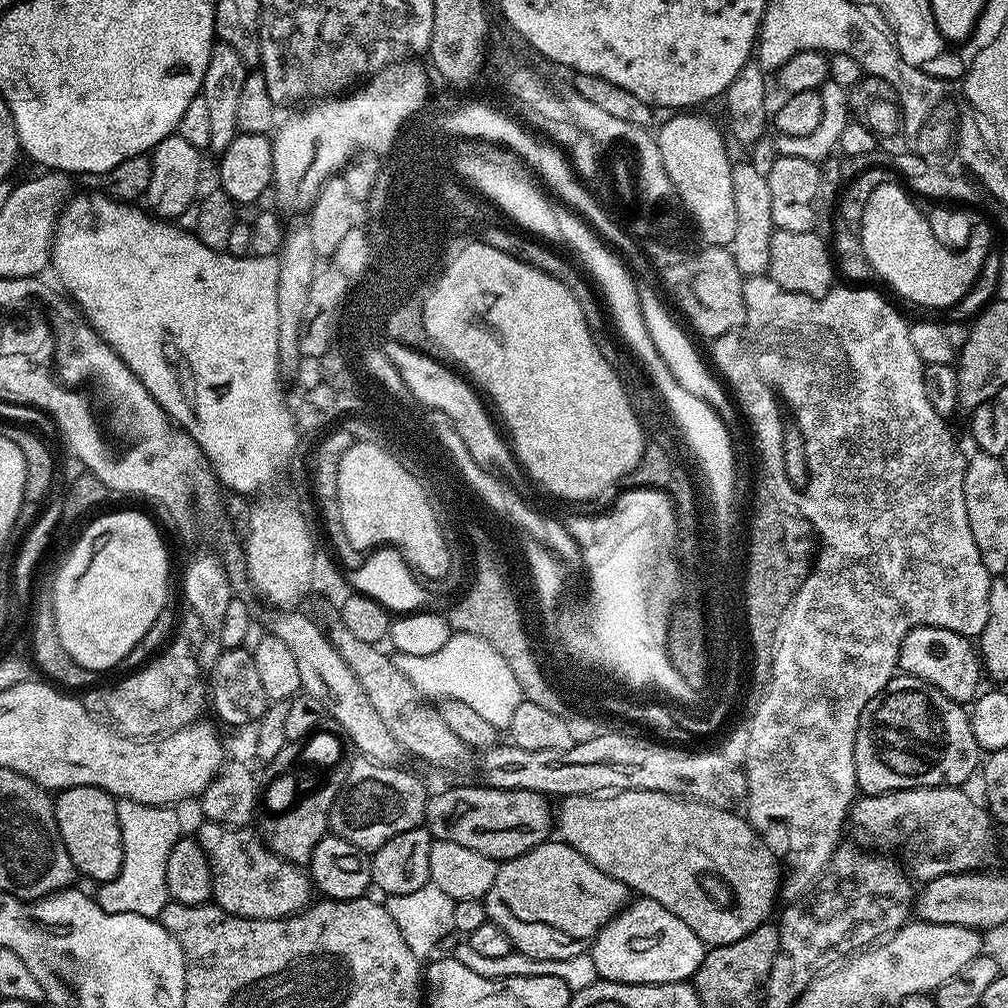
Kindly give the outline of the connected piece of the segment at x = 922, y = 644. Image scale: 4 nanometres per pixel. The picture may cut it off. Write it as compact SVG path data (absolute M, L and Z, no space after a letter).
M923 624L922 627L910 630L910 634L906 634L902 642L898 668L903 675L925 680L957 702L975 700L981 687L979 684L980 676L982 677L982 661L973 641L954 630L938 626Z

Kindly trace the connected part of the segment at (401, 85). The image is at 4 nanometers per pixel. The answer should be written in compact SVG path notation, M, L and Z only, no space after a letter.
M401 62L399 64L392 65L392 67L390 67L390 68L385 68L383 72L381 72L381 73L373 76L373 77L371 77L371 79L369 79L367 81L367 83L365 83L363 86L357 87L355 90L349 91L347 94L341 94L341 95L339 95L339 96L337 96L335 98L325 98L325 99L323 99L323 100L321 100L319 102L313 103L311 106L305 107L303 110L300 110L300 111L304 111L305 110L305 112L300 112L300 113L297 114L297 116L290 117L289 120L286 121L284 125L282 125L283 123L281 123L279 125L279 127L277 127L275 129L274 135L271 137L272 153L274 154L274 170L272 171L272 188L274 189L274 193L276 192L277 198L280 199L281 202L284 203L285 206L288 207L290 211L292 211L292 212L300 212L300 214L307 213L308 209L311 208L313 202L316 200L316 195L319 194L321 186L323 184L325 184L325 182L328 179L330 179L330 177L332 177L336 173L341 172L345 168L347 168L348 165L351 164L352 161L355 160L357 156L359 156L361 154L384 154L384 153L387 153L389 151L389 149L391 149L393 147L393 145L396 144L397 139L398 139L398 137L400 136L400 134L402 132L402 129L405 127L405 125L407 125L409 123L409 121L412 120L412 118L411 118L412 112L418 111L419 108L422 107L423 104L426 103L427 100L428 100L428 76L427 76L426 73L424 73L424 68L423 68L422 65L420 65L420 64L412 64L412 63L416 63L416 62L408 62L408 63Z

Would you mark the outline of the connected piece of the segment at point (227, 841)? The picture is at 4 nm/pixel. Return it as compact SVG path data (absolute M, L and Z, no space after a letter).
M204 822L201 823L201 825L198 839L202 846L202 850L206 854L206 858L210 862L210 870L212 871L212 900L218 907L235 916L250 918L251 920L281 920L283 916L295 916L297 912L302 912L308 907L314 896L314 885L310 879L309 873L305 871L301 865L292 864L288 860L283 860L278 854L274 854L264 845L263 839L261 839L255 831L249 830L248 828L223 828L222 825L211 822Z

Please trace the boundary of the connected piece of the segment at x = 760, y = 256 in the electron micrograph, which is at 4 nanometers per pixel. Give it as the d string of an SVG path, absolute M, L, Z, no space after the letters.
M751 162L733 163L732 181L734 182L734 214L738 223L730 251L738 270L745 278L762 276L767 273L770 262L770 238L774 231L774 209L770 206L770 182L764 168L756 168Z

